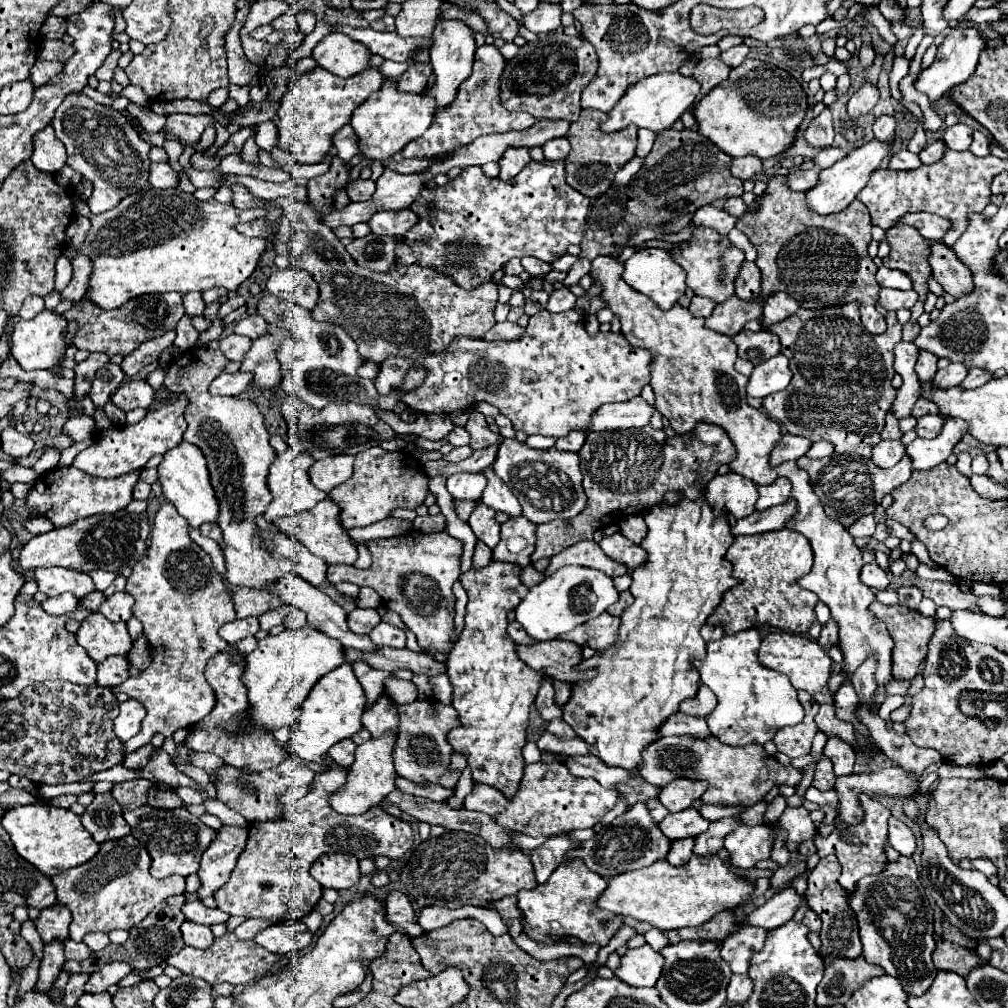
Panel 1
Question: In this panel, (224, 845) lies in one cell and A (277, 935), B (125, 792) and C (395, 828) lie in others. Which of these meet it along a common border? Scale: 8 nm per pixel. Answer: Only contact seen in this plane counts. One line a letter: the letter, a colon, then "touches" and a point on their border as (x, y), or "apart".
A: apart
B: apart
C: touches (236, 862)

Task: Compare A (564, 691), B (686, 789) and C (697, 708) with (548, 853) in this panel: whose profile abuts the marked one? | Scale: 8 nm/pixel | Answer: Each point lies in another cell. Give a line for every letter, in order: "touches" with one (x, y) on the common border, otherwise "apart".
A: apart
B: apart
C: apart

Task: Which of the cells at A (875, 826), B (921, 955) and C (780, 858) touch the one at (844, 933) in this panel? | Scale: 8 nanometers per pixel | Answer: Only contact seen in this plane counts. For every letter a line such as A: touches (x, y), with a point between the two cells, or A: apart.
A: touches (841, 869)
B: touches (856, 921)
C: apart

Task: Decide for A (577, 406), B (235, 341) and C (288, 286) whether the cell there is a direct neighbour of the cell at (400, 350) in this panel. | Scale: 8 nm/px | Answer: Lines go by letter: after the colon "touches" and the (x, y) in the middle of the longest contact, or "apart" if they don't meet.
A: touches (454, 339)
B: apart
C: touches (312, 278)

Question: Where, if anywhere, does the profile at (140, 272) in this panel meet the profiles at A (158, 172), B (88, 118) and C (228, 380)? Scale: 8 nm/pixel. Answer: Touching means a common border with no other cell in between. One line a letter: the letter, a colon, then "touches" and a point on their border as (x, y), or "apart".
A: touches (163, 187)
B: touches (119, 202)
C: apart

